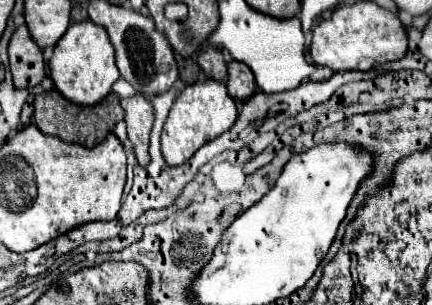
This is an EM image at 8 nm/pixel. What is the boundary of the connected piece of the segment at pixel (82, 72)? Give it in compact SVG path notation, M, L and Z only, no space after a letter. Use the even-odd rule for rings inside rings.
M89 19L69 25L65 35L55 45L49 69L59 93L77 105L95 105L95 101L101 101L111 91L111 85L119 79L119 69L115 65L113 45L107 31Z

